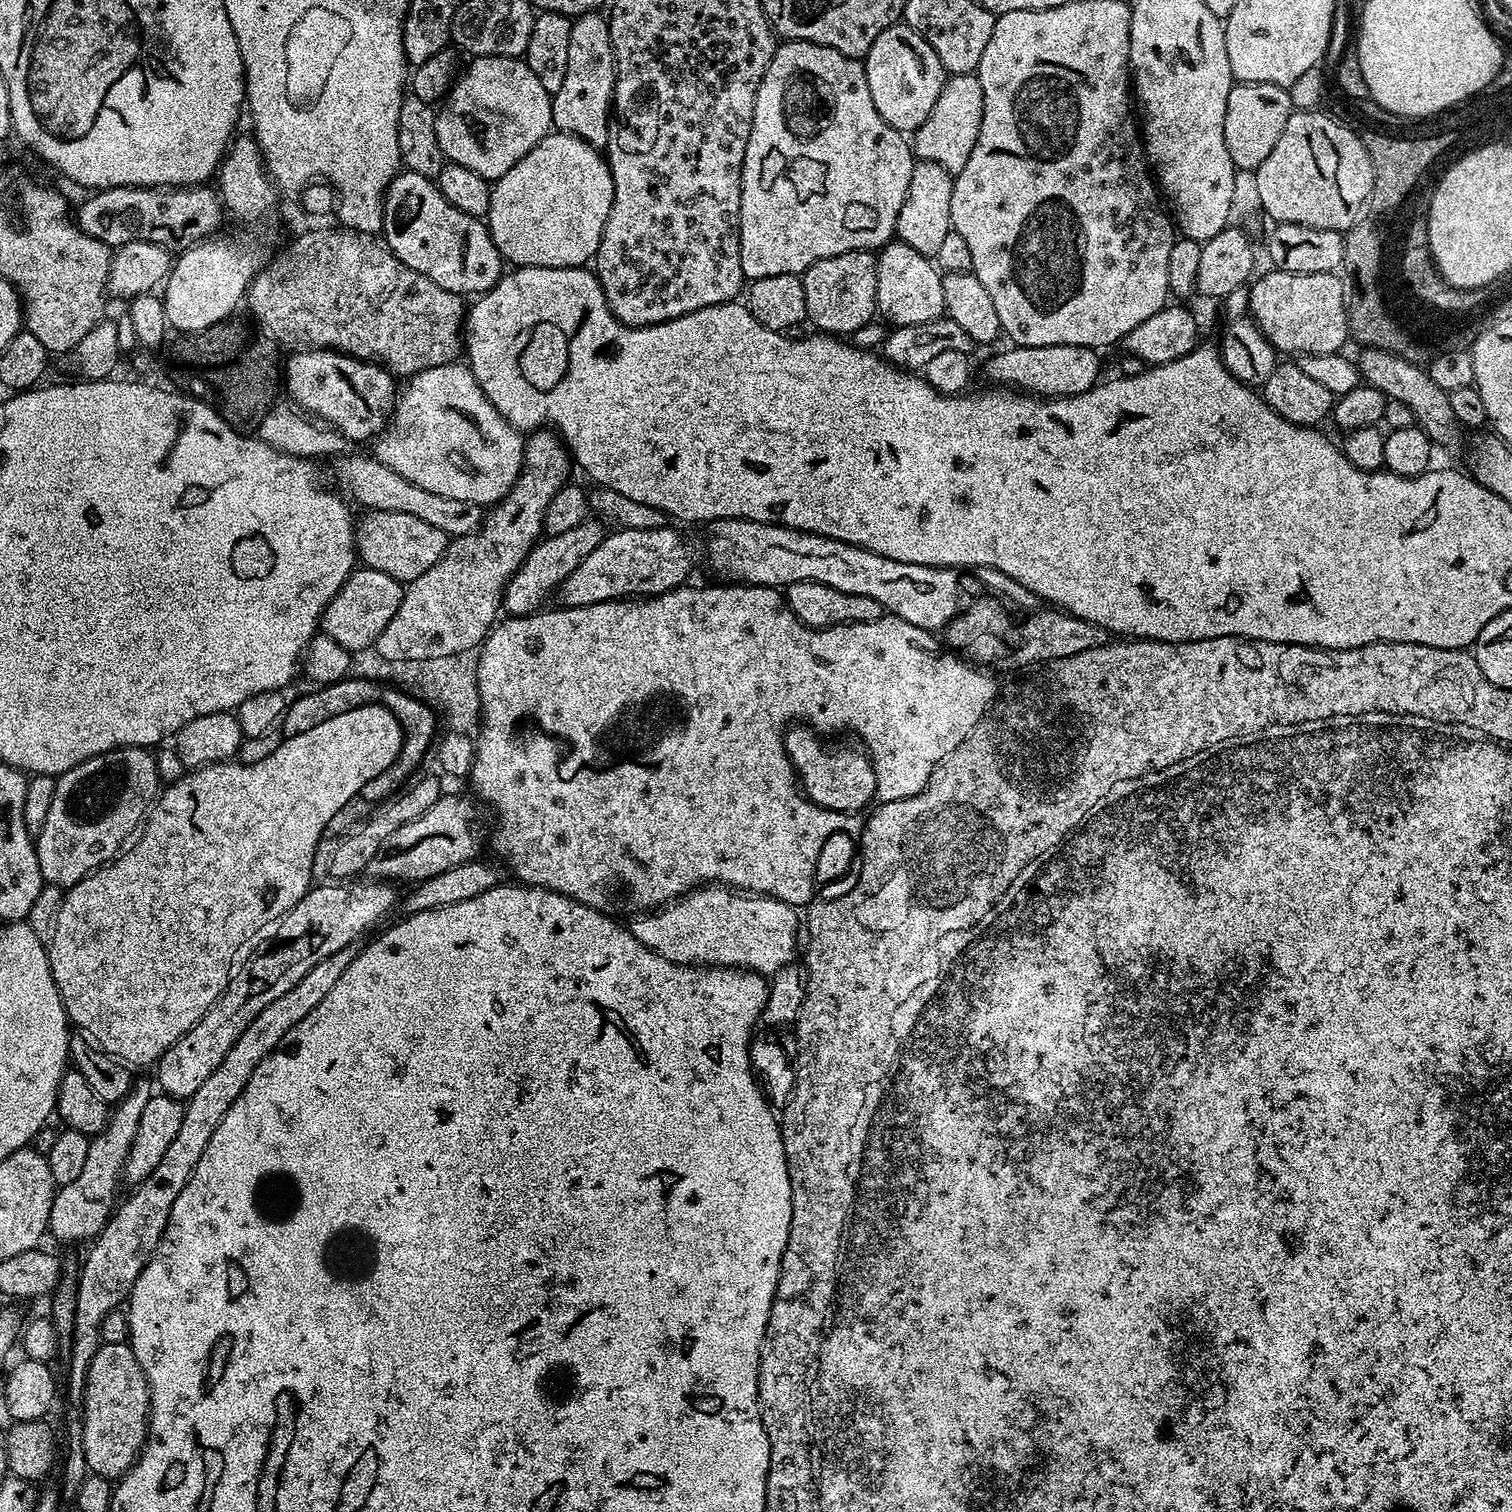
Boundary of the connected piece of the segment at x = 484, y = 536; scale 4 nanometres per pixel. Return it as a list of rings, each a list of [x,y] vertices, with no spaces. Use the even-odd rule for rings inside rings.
[[[537,430],[524,440],[524,466],[520,470],[520,477],[516,479],[516,484],[511,490],[505,494],[503,498],[497,503],[491,505],[487,509],[486,515],[479,528],[475,532],[466,534],[465,536],[455,537],[449,543],[448,548],[444,551],[444,556],[438,558],[438,562],[434,562],[434,566],[430,566],[430,570],[426,570],[426,574],[418,574],[418,578],[407,581],[404,597],[398,606],[398,610],[394,614],[394,618],[390,618],[390,626],[386,626],[386,630],[382,630],[382,634],[375,642],[375,650],[382,658],[388,659],[447,659],[450,655],[458,655],[463,652],[470,652],[479,649],[484,642],[484,637],[492,631],[494,625],[497,623],[498,617],[502,612],[502,601],[504,598],[504,588],[508,585],[508,580],[515,572],[522,566],[522,562],[528,556],[528,552],[532,549],[533,544],[541,539],[544,532],[544,511],[546,506],[550,506],[550,498],[554,498],[554,494],[558,494],[558,490],[564,487],[566,481],[569,479],[568,471],[574,468],[573,461],[570,459],[570,453],[563,440],[559,435],[552,430]]]

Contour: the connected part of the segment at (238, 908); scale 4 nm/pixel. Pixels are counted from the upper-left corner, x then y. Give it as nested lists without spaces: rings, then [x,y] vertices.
[[[369,702],[366,706],[346,710],[346,714],[334,714],[334,718],[326,718],[326,722],[314,726],[314,730],[302,730],[302,734],[284,736],[262,761],[253,764],[208,764],[204,768],[185,771],[182,778],[167,785],[159,793],[139,833],[140,841],[138,836],[131,847],[121,851],[103,868],[97,868],[65,891],[62,910],[58,910],[58,926],[54,930],[51,944],[47,945],[48,961],[54,974],[54,982],[58,986],[58,994],[68,1012],[68,1019],[75,1027],[76,1024],[80,1027],[77,1029],[81,1033],[87,1034],[105,1052],[123,1060],[129,1066],[155,1065],[171,1044],[181,1040],[203,1018],[206,1010],[210,1010],[210,1006],[224,993],[224,987],[232,979],[234,969],[242,967],[252,957],[269,939],[273,925],[283,920],[294,906],[298,906],[300,899],[313,887],[312,867],[315,864],[315,852],[320,840],[324,838],[326,824],[330,818],[337,814],[346,802],[361,795],[373,782],[379,781],[376,779],[391,764],[393,767],[399,761],[400,751],[404,748],[404,731],[391,709],[381,704]]]

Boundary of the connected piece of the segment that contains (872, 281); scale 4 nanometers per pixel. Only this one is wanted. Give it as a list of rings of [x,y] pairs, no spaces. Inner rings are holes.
[[[871,251],[847,252],[834,258],[822,258],[802,273],[806,290],[806,314],[813,329],[824,334],[856,332],[877,315],[878,270]]]

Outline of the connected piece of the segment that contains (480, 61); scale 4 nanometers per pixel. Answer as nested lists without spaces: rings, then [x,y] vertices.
[[[478,56],[468,61],[468,69],[457,75],[455,84],[448,89],[447,96],[439,105],[436,114],[436,133],[438,146],[444,151],[445,161],[466,166],[466,170],[474,170],[482,179],[494,182],[502,178],[514,166],[514,162],[522,162],[526,154],[542,138],[553,131],[552,97],[553,93],[538,82],[534,70],[523,60],[514,56]]]

